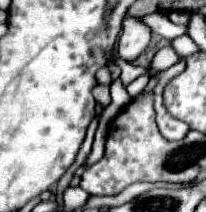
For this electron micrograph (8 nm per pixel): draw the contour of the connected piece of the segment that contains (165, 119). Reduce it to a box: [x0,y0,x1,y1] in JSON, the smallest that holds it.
[154,82,190,140]

